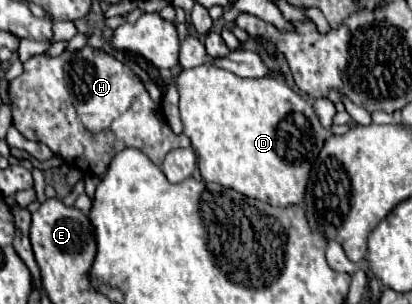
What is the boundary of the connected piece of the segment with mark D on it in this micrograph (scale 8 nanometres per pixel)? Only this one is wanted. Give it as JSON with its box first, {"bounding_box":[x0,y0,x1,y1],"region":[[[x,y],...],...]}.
{"bounding_box":[177,63,327,207],"region":[[[209,63],[183,69],[177,77],[177,89],[181,97],[179,111],[183,133],[191,139],[204,181],[219,183],[263,203],[275,201],[275,207],[289,207],[303,201],[307,175],[311,171],[311,163],[307,159],[315,159],[319,155],[327,135],[327,129],[319,123],[305,97],[295,93],[285,81],[275,81],[273,77],[243,79],[231,71],[211,67]]]}

